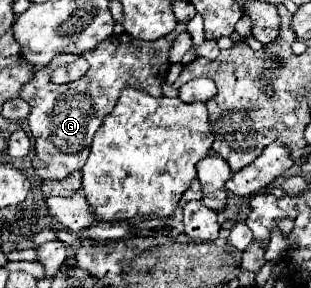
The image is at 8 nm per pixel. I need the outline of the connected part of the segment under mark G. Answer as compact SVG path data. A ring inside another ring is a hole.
M129 33L111 35L105 41L101 41L99 47L95 47L95 51L87 51L85 59L89 61L89 71L73 83L57 85L51 81L51 73L59 65L71 63L71 57L67 55L65 57L61 55L59 59L55 59L55 63L49 63L47 67L37 69L33 73L31 81L27 81L21 87L19 97L31 107L27 121L35 137L33 167L41 181L65 179L69 173L85 165L93 135L115 107L119 91L123 87L143 89L153 97L161 97L161 85L171 67L169 61L171 45L173 45L171 35L161 37L157 41L141 41L131 37Z

